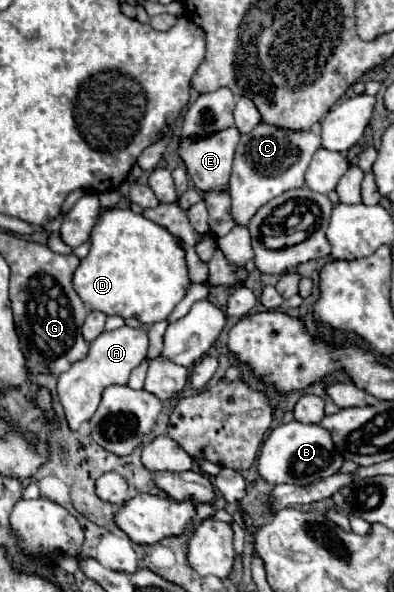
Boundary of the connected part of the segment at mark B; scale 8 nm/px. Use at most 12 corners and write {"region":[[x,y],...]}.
{"region":[[321,424],[271,430],[259,474],[311,484],[337,474],[343,456]]}

